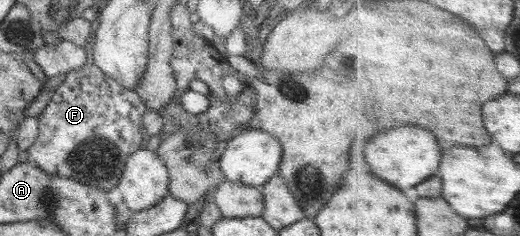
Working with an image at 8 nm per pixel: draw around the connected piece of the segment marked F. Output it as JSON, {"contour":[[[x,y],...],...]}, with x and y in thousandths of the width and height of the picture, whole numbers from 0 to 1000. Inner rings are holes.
{"contour":[[[167,271],[160,292],[129,309],[127,322],[71,492],[73,576],[52,644],[67,699],[92,737],[131,750],[212,809],[225,792],[242,703],[242,674],[279,610],[271,568],[273,487],[287,458],[265,394],[229,360],[221,331],[206,322],[181,271]]]}

